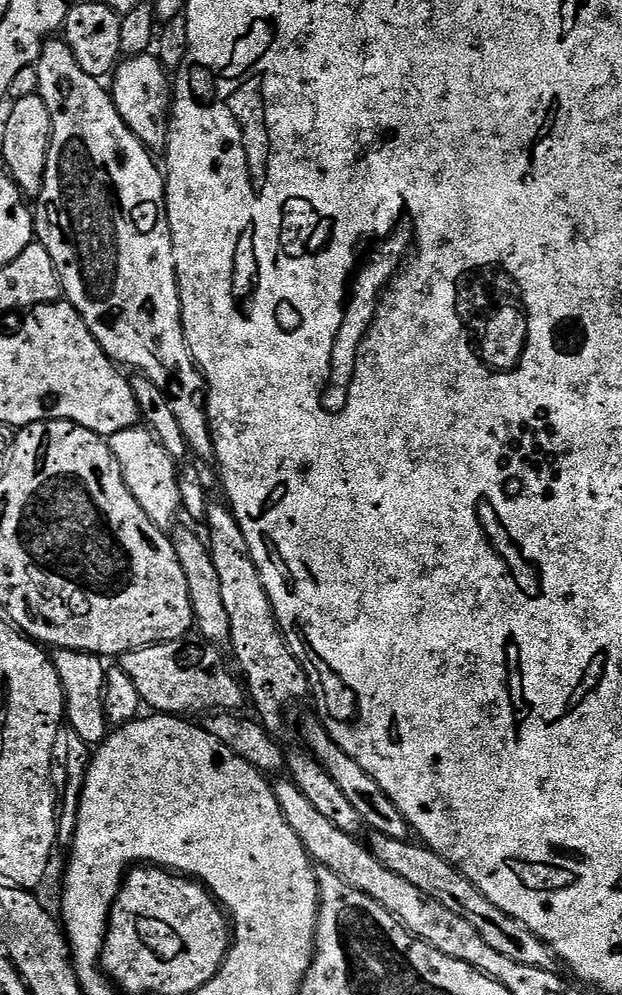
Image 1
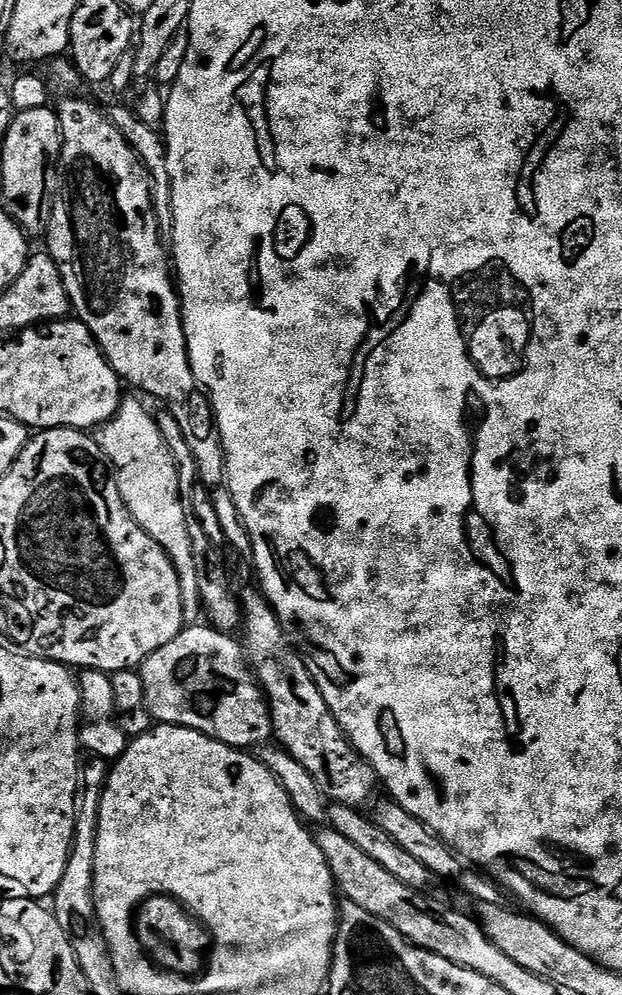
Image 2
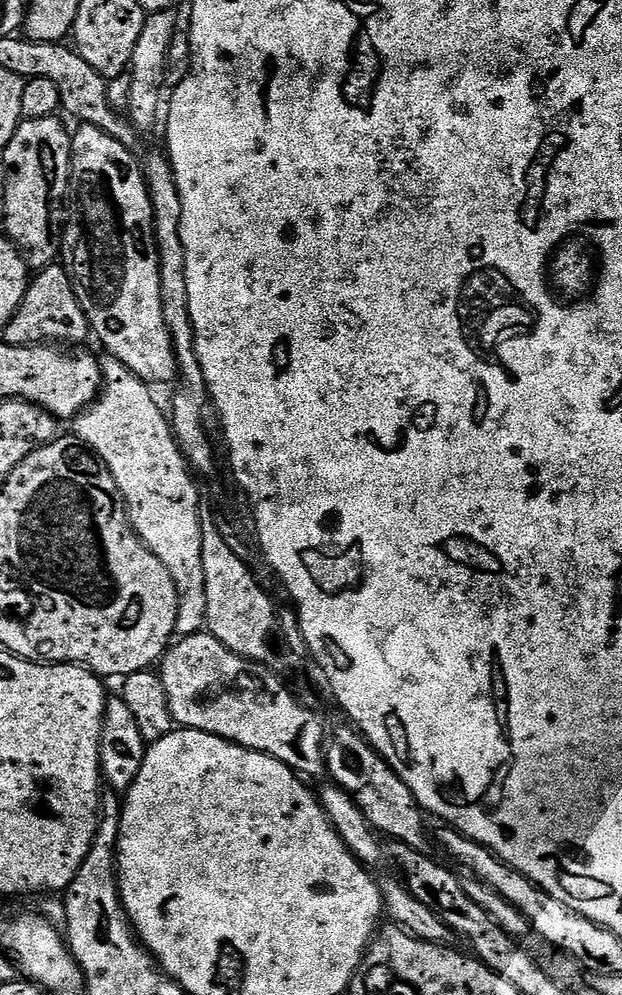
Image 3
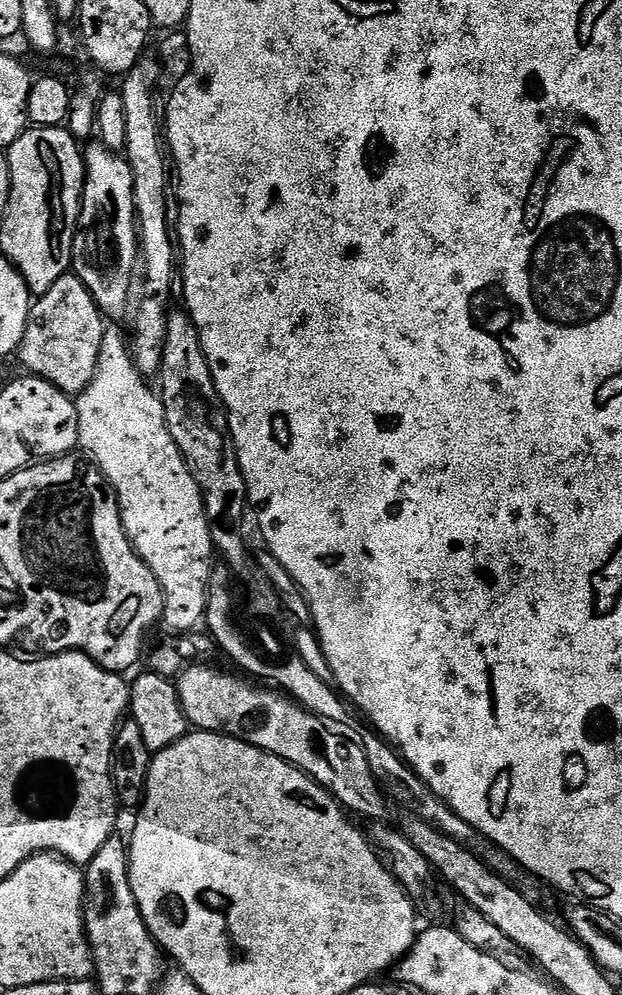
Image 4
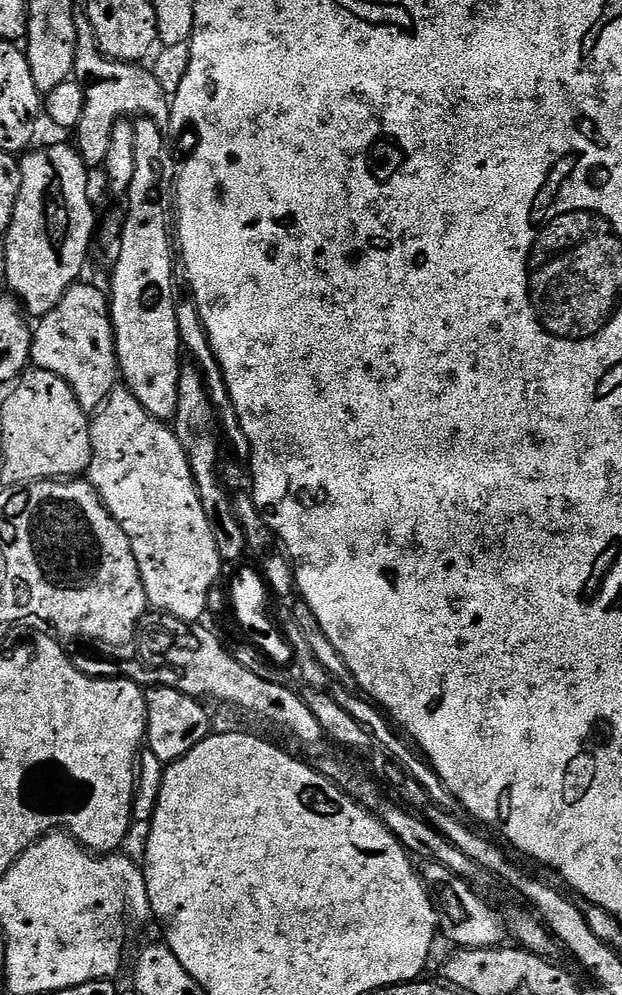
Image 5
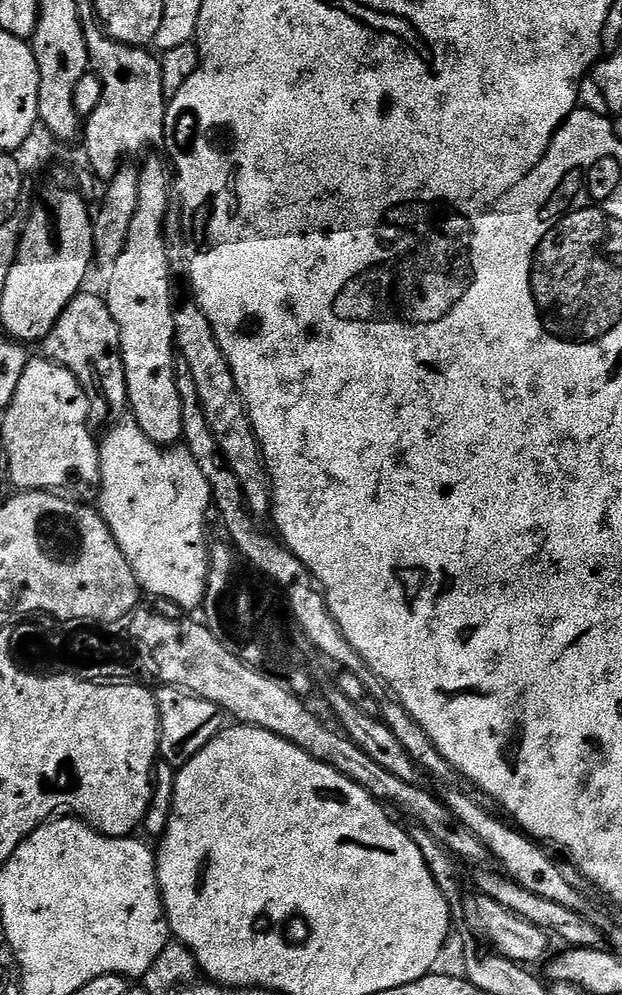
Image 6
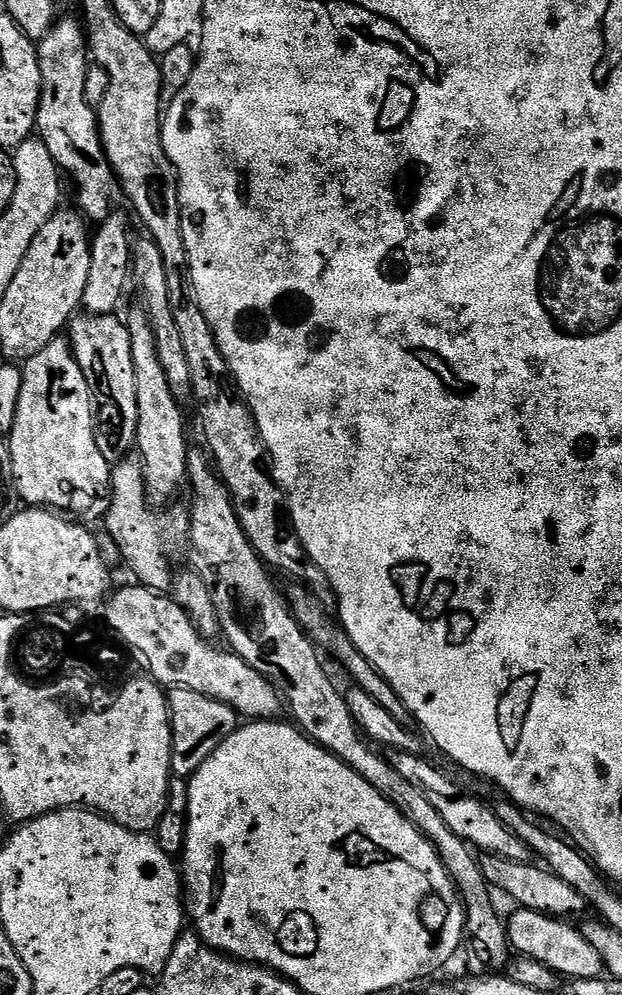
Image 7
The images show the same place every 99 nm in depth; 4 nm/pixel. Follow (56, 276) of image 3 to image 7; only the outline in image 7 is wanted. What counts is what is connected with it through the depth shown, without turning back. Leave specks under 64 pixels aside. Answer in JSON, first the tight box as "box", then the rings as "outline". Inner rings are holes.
{"box":[70,314,138,466],"outline":[[[80,314],[70,324],[72,353],[78,366],[82,366],[82,374],[94,397],[94,423],[98,450],[102,450],[102,458],[106,458],[112,466],[119,464],[135,449],[138,430],[138,386],[134,376],[134,354],[127,323],[118,317],[116,314],[110,316]]]}

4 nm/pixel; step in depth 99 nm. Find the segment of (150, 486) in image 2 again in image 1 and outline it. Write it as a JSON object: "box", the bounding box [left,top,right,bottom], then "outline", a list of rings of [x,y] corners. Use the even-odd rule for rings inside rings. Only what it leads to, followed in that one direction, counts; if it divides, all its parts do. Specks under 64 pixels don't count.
{"box":[107,426,182,529],"outline":[[[144,426],[122,430],[107,437],[107,441],[114,458],[118,458],[118,466],[122,470],[122,478],[126,478],[126,486],[134,494],[134,498],[138,498],[142,510],[146,510],[150,522],[154,522],[154,526],[159,528],[171,529],[177,523],[176,515],[181,515],[182,512],[177,461],[172,459],[172,455]]]}

